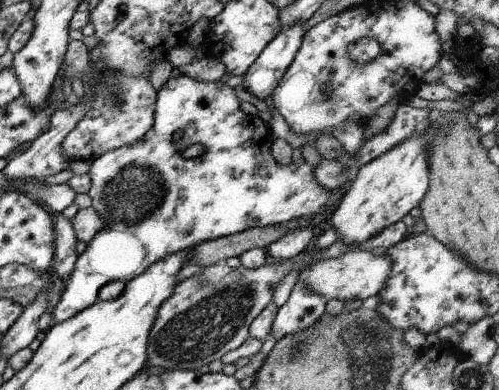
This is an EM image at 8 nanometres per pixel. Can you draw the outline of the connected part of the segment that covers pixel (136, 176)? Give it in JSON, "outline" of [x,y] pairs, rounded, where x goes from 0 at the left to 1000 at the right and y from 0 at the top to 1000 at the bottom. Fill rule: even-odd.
{"outline":[[[365,190],[355,195],[355,200],[341,200],[333,215],[327,215],[327,226],[323,226],[315,244],[311,303],[303,333],[295,344],[289,344],[283,359],[275,359],[263,374],[244,374],[234,385],[214,387],[210,395],[194,403],[186,410],[182,431],[178,431],[176,446],[182,462],[182,487],[178,487],[176,497],[184,508],[184,531],[210,564],[210,579],[206,590],[194,595],[190,610],[178,626],[172,626],[170,644],[150,669],[150,687],[142,697],[142,713],[134,718],[122,767],[106,792],[106,828],[126,826],[194,774],[196,749],[212,728],[226,721],[259,723],[273,708],[287,703],[289,692],[295,692],[299,682],[311,677],[311,672],[319,672],[331,656],[355,651],[355,646],[381,638],[399,623],[469,603],[511,579],[555,579],[555,574],[575,569],[575,564],[625,562],[633,549],[651,549],[655,536],[667,528],[663,523],[663,490],[645,482],[631,459],[619,459],[613,433],[589,423],[587,415],[579,426],[555,421],[555,410],[543,395],[547,362],[547,349],[539,344],[535,318],[519,297],[499,297],[499,292],[483,285],[483,262],[471,238],[471,228],[459,223],[449,203],[429,210],[399,210],[399,205],[387,205],[387,200]],[[353,336],[367,338],[367,351],[359,364],[347,364],[347,344]],[[383,369],[403,369],[411,379],[407,395],[391,405],[367,405],[363,390],[375,374],[383,374]]]}

